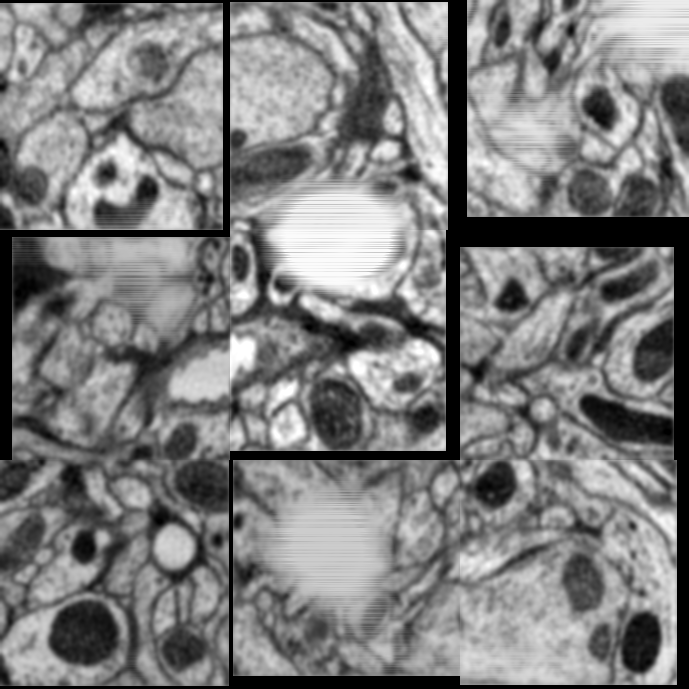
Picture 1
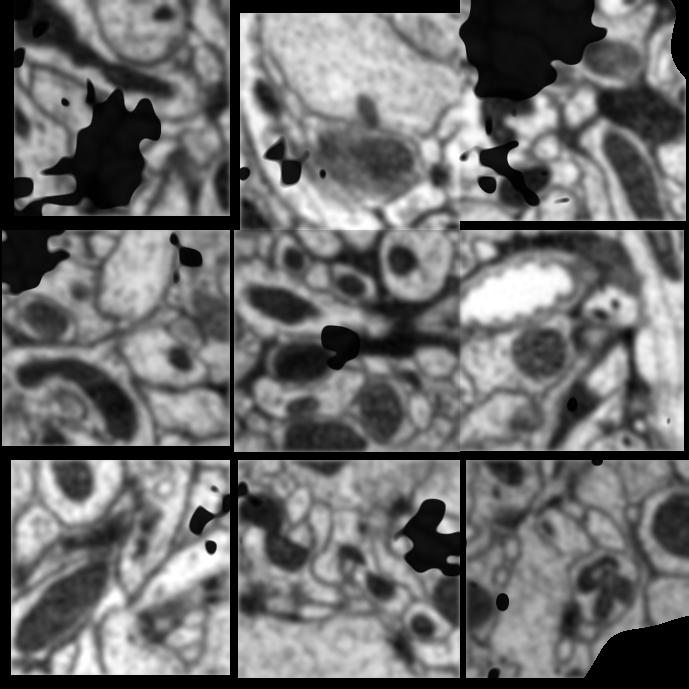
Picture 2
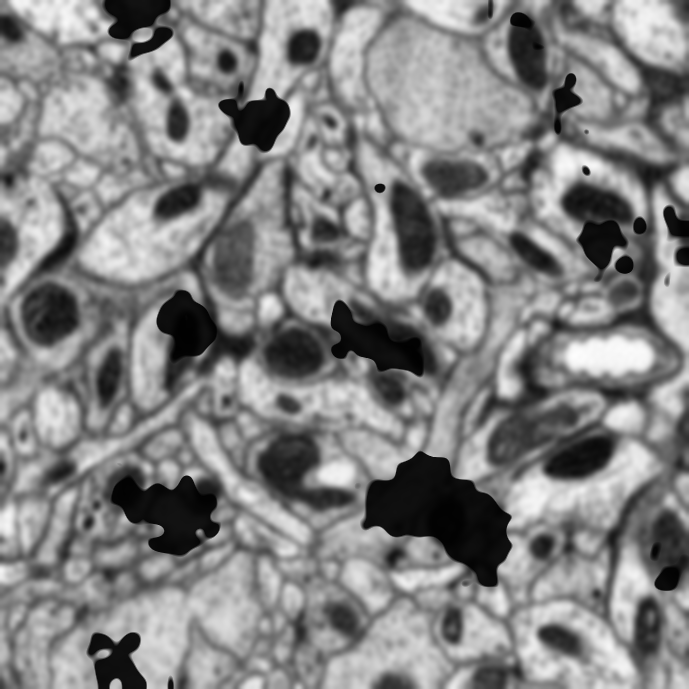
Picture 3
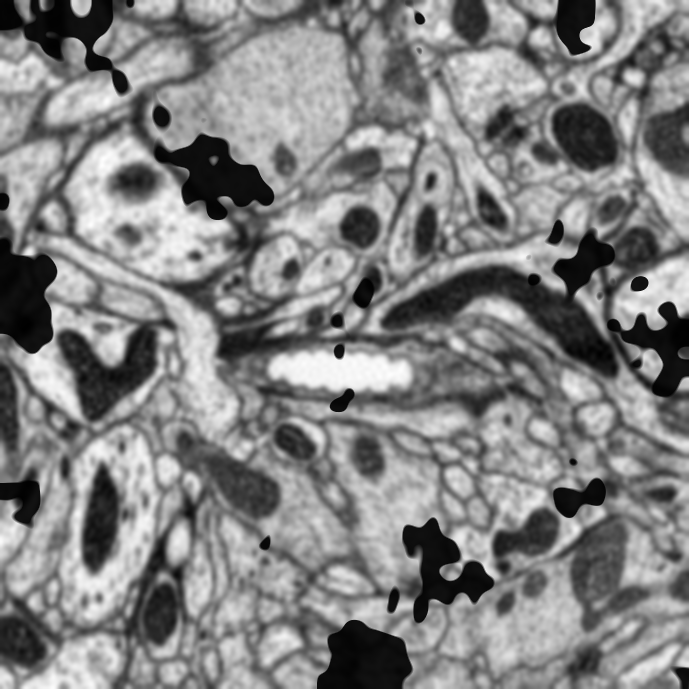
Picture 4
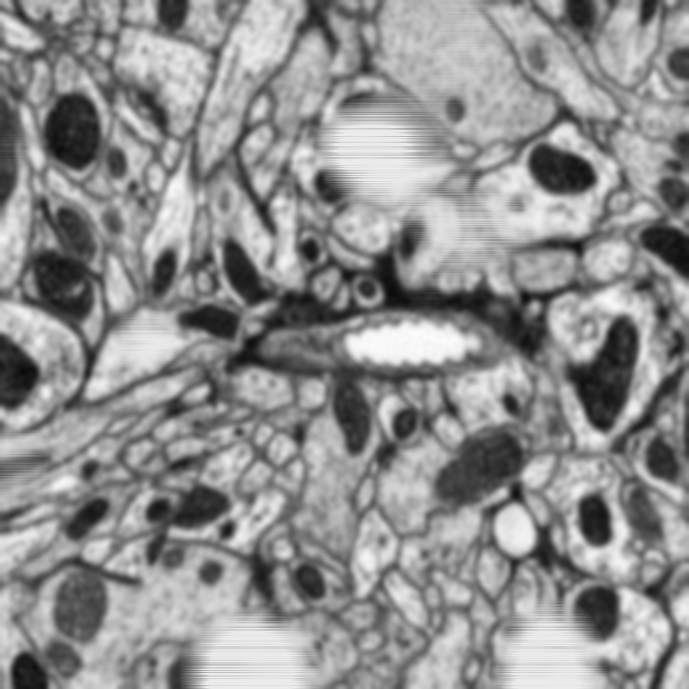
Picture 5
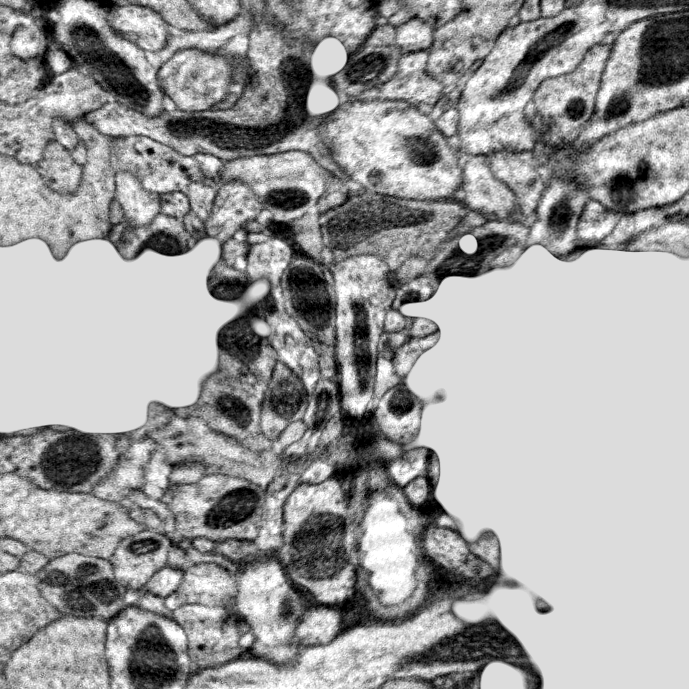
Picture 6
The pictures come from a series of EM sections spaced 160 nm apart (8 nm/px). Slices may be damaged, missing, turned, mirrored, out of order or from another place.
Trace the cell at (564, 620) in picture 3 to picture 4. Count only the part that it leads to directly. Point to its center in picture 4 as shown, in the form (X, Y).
(88, 674)

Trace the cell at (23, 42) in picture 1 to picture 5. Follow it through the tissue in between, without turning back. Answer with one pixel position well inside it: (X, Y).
(653, 90)

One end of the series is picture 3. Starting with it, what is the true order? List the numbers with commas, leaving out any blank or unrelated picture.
3, 6, 2, 1, 5, 4

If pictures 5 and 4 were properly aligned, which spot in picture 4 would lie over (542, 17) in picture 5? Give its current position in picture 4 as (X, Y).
(173, 19)

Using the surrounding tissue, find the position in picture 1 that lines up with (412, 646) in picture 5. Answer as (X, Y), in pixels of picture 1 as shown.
(283, 657)

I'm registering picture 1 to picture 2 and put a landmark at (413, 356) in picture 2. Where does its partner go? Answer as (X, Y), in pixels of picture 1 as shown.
(271, 366)

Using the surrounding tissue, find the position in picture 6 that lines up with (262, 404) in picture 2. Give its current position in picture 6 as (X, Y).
(263, 255)

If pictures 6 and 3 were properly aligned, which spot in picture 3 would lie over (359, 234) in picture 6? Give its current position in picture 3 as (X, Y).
(247, 263)

